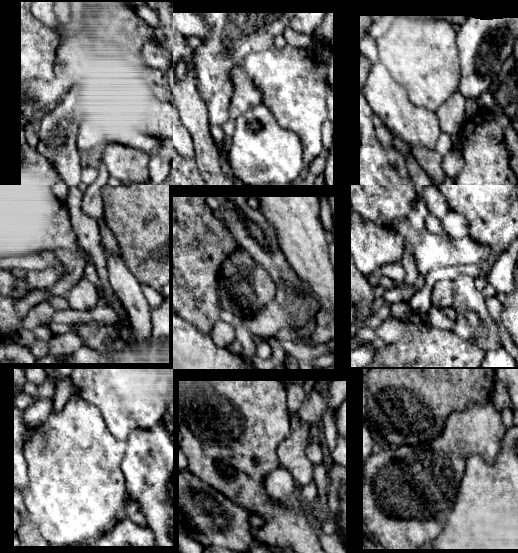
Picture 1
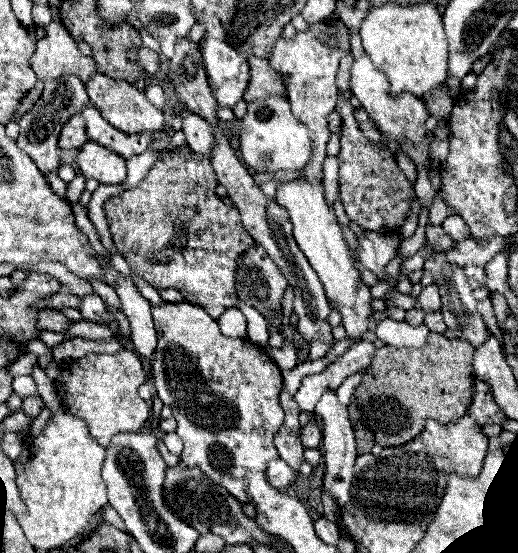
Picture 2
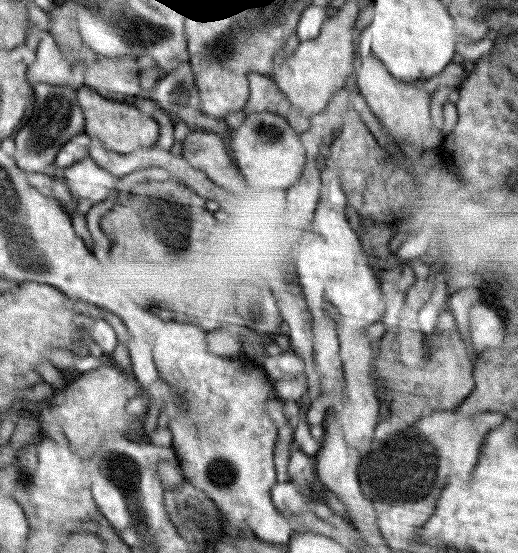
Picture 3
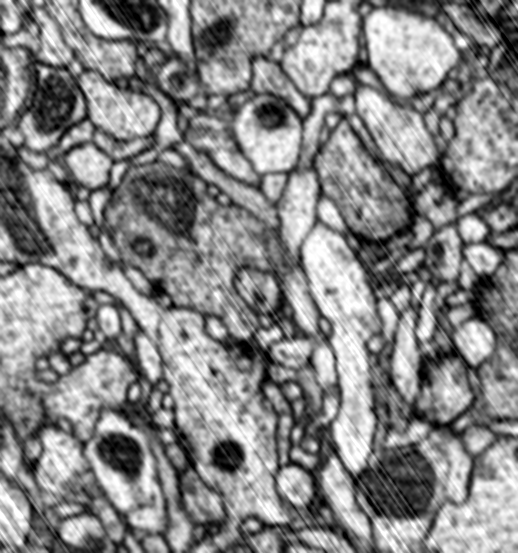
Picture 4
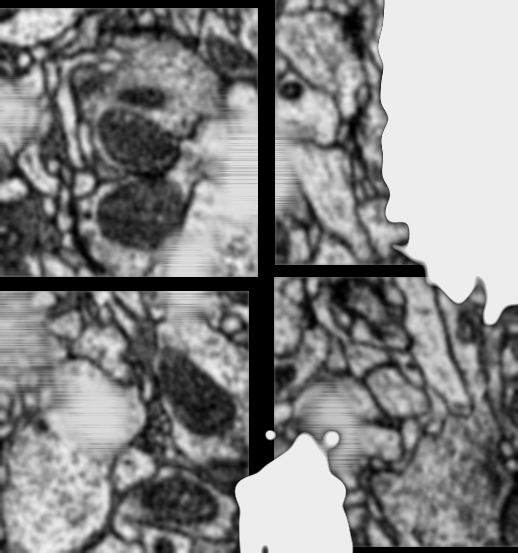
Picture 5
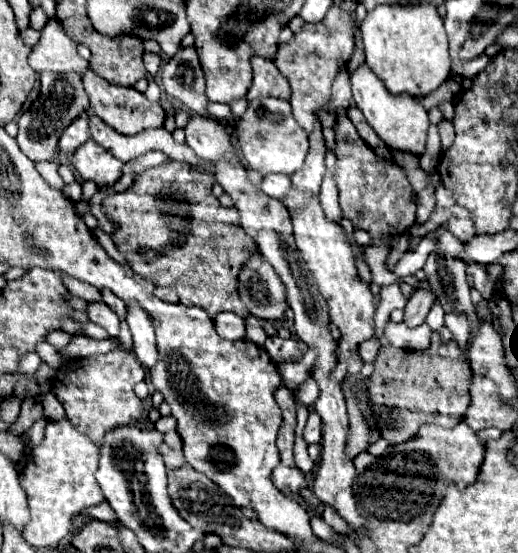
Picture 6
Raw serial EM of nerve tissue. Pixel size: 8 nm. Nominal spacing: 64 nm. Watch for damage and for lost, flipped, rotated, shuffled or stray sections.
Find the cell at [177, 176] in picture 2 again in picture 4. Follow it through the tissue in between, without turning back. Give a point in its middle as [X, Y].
[164, 223]

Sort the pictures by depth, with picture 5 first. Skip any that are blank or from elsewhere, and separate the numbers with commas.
5, 1, 2, 6, 3, 4

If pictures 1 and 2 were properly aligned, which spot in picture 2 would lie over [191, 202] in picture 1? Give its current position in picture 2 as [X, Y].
[203, 189]

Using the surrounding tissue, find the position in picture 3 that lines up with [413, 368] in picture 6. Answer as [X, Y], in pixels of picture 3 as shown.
[416, 352]

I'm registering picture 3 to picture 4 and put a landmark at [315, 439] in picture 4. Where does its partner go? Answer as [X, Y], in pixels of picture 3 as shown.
[318, 423]

